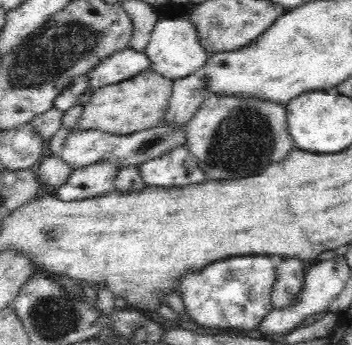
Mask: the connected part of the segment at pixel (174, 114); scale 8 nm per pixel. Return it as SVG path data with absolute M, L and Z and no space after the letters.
M199 72L173 81L168 111L164 118L166 123L185 128L202 101L210 96L207 90L209 84L205 82L207 78L198 75Z

